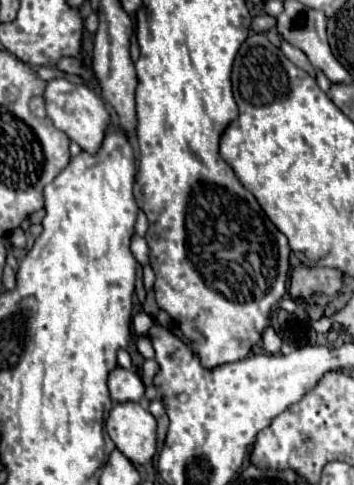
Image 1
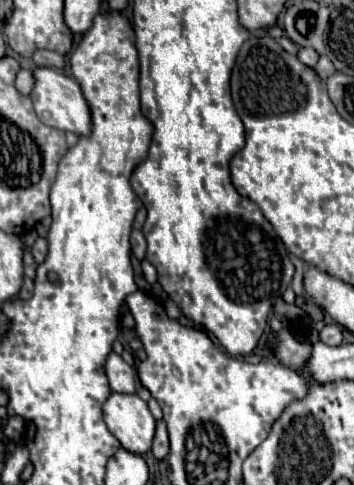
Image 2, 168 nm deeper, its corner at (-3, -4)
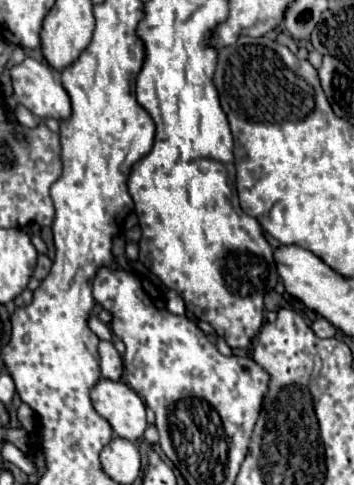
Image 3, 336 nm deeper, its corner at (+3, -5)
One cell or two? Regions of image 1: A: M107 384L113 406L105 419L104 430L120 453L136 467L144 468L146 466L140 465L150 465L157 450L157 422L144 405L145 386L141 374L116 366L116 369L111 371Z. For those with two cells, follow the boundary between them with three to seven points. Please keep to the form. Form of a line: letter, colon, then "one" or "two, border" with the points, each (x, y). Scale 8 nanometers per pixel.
A: two, border (113, 404), (131, 401), (143, 405)

